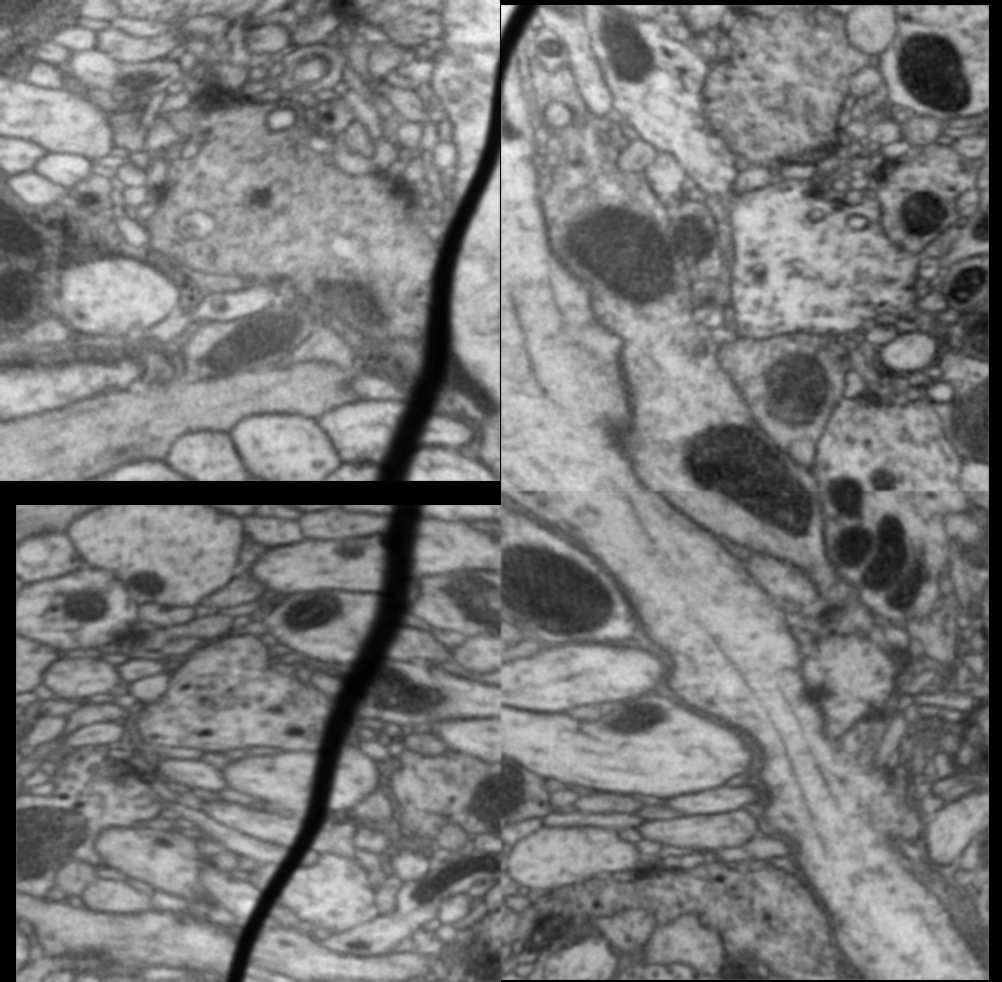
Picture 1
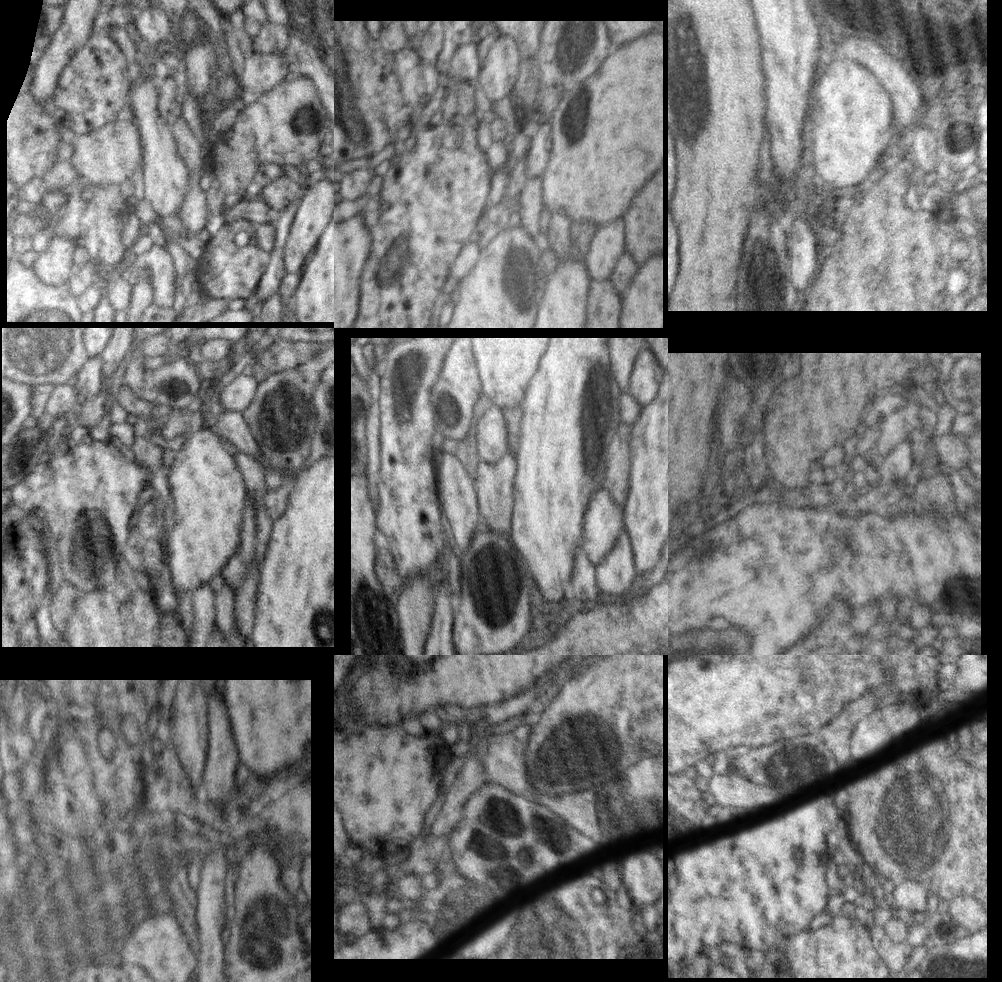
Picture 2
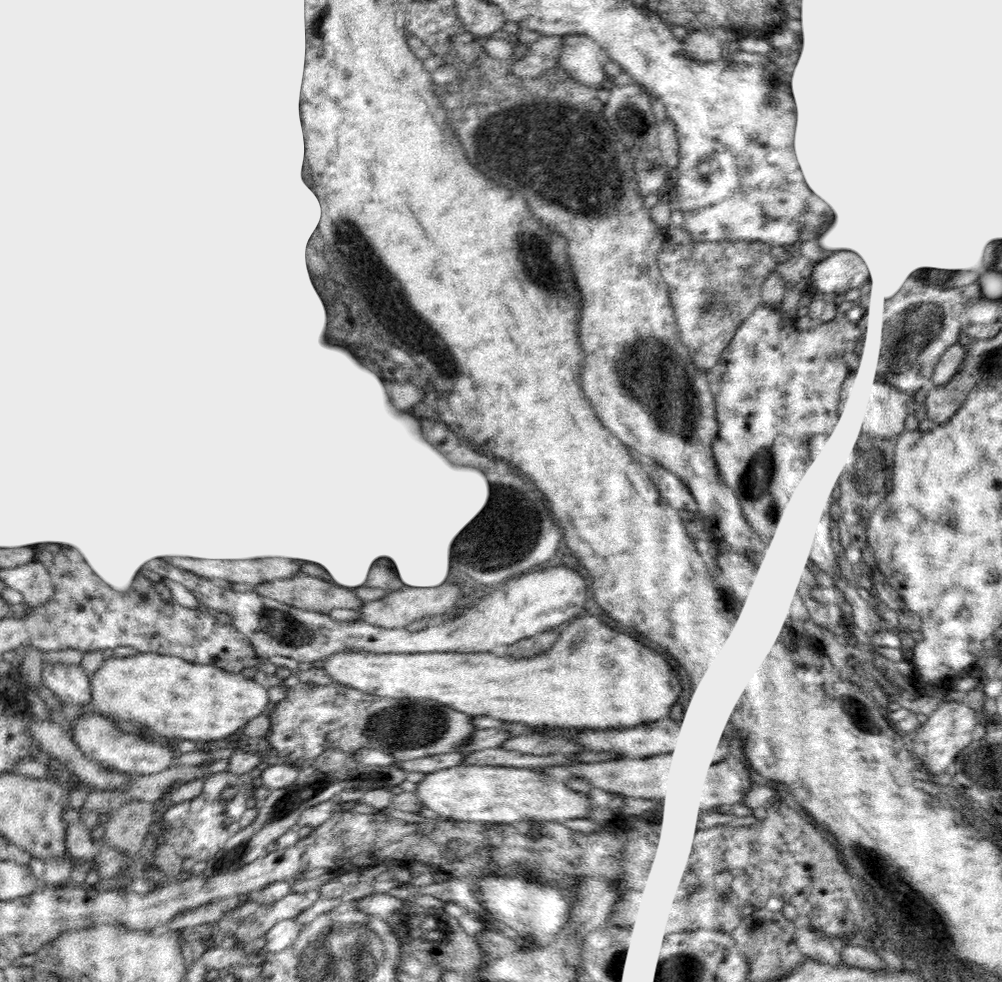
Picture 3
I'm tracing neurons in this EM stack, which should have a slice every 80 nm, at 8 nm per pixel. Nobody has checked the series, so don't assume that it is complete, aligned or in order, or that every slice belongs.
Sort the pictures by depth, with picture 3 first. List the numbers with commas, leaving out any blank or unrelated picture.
3, 1, 2

